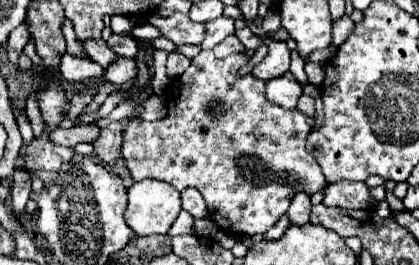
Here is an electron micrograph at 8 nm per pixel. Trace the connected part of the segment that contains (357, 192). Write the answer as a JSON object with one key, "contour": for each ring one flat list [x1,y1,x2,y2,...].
{"contour":[[342,180,326,186,322,204,328,208,372,208,378,202,368,194,364,182]]}

